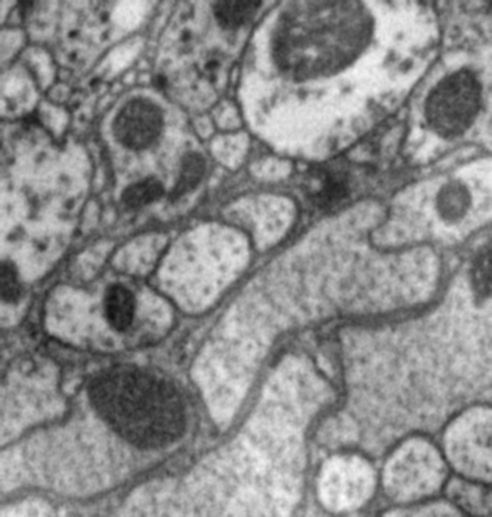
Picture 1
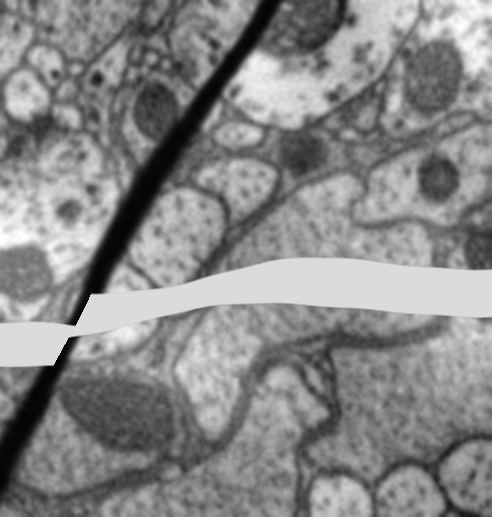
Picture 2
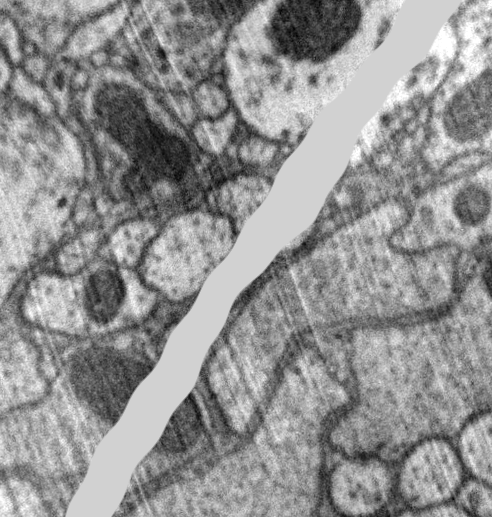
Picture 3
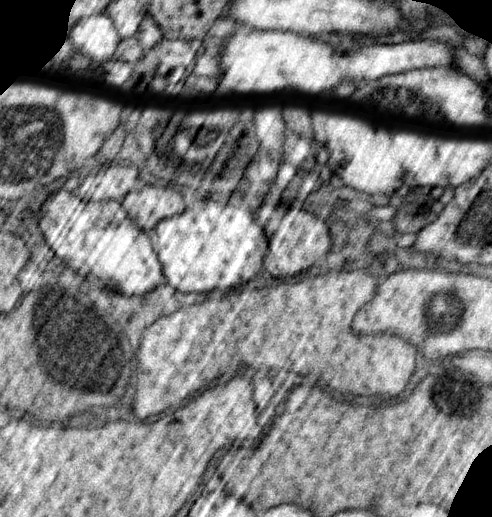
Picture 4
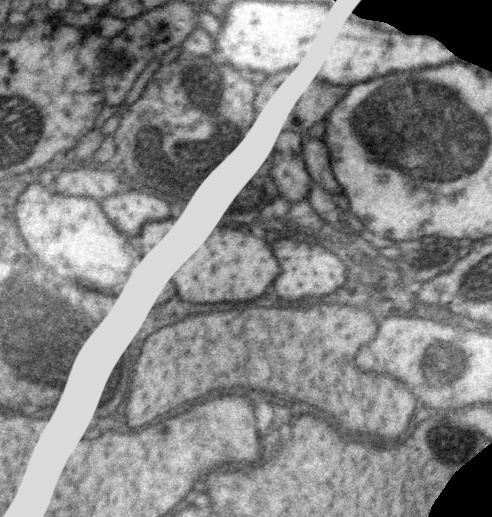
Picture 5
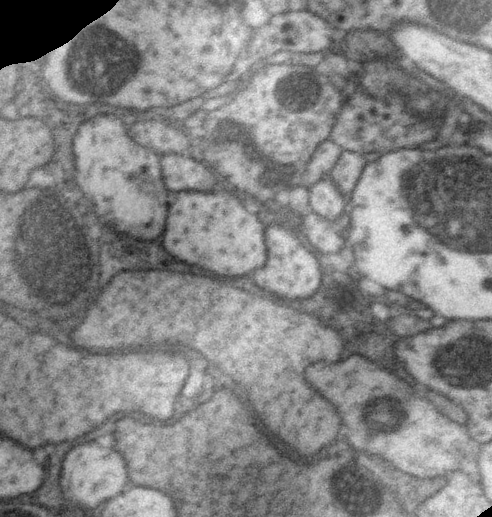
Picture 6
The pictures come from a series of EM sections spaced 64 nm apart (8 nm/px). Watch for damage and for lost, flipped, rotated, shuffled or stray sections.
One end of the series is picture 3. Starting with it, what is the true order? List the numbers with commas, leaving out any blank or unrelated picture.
3, 1, 2, 6, 4, 5

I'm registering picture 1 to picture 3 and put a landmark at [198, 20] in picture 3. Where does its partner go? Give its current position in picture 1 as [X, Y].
[222, 34]

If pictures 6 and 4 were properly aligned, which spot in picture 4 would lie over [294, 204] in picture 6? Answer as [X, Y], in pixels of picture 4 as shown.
[265, 163]

